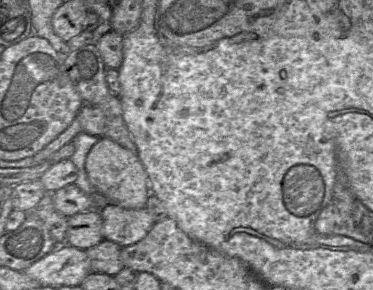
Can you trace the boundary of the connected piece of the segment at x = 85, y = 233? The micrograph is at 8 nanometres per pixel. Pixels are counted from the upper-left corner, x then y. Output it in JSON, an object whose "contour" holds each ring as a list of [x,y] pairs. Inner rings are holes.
{"contour":[[[100,210],[80,212],[68,218],[66,243],[69,245],[88,250],[103,240],[103,219]]]}

